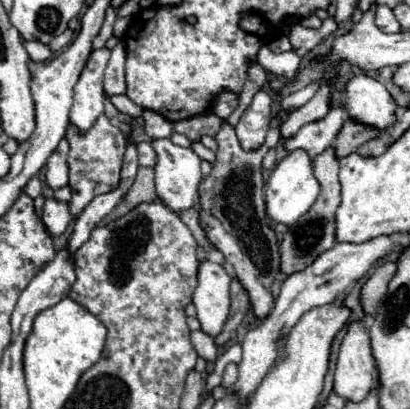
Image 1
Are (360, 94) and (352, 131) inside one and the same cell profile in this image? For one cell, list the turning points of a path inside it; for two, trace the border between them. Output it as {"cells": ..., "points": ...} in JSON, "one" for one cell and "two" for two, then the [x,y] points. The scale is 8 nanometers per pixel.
{"cells":"two","points":[[347,116],[354,118],[356,121],[362,122],[363,124],[368,124],[371,126],[376,126],[380,129],[387,130]]}

